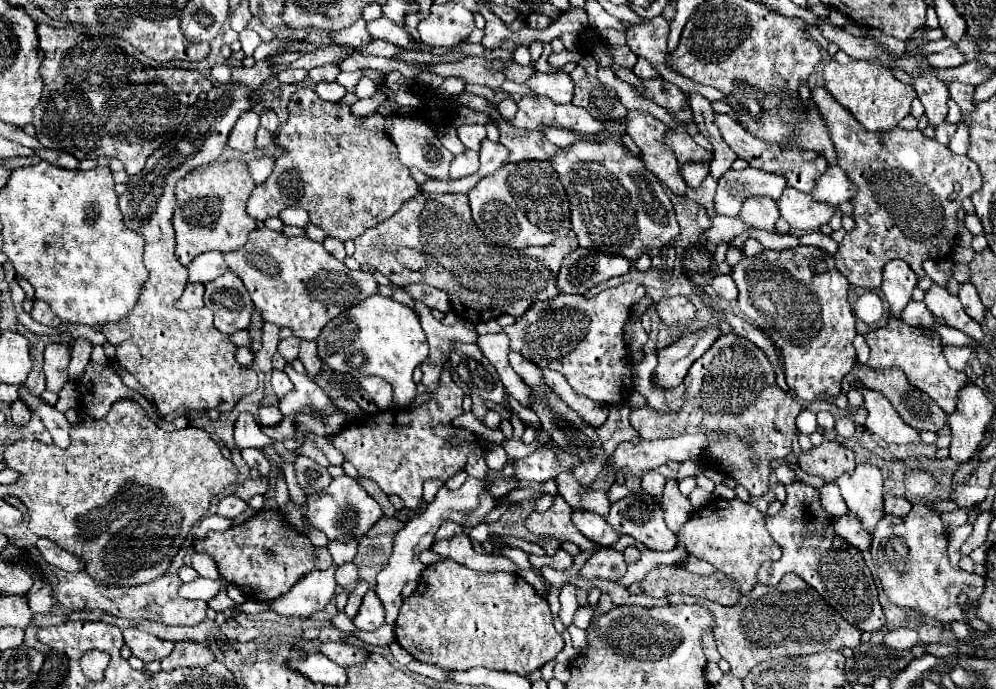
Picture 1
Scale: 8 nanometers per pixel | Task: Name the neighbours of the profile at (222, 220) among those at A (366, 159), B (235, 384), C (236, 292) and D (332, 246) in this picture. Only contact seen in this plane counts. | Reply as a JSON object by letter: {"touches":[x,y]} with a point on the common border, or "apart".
{"A":{"touches":[246,206]},"B":{"touches":[176,207]},"C":"apart","D":"apart"}

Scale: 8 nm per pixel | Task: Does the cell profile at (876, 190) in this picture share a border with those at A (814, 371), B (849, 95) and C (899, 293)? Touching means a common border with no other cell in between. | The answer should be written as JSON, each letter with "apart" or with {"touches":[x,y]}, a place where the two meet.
{"A":{"touches":[840,271]},"B":{"touches":[855,117]},"C":{"touches":[900,260]}}

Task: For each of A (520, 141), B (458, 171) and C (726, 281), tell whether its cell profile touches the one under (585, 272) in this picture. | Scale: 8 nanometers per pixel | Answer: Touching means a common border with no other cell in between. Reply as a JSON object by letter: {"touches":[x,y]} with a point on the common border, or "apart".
{"A":"apart","B":"apart","C":"apart"}

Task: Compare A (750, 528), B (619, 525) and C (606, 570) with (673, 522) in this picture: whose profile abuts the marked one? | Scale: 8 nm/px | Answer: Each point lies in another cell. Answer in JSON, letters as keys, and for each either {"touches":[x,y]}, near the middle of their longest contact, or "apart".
{"A":{"touches":[685,522]},"B":{"touches":[664,521]},"C":"apart"}

